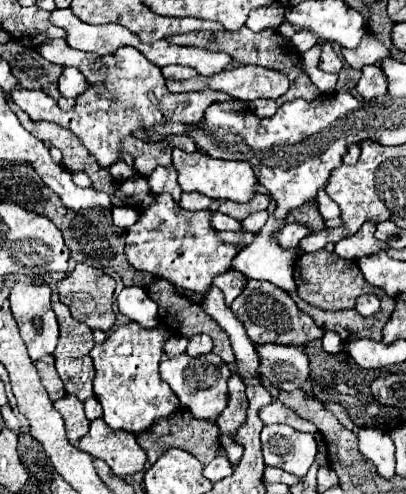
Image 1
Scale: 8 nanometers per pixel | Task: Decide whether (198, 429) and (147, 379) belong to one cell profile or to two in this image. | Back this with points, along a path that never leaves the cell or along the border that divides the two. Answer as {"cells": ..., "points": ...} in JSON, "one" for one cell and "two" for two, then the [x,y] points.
{"cells":"two","points":[[136,435],[146,432],[155,424],[155,420],[167,418],[167,416],[170,416],[180,407]]}

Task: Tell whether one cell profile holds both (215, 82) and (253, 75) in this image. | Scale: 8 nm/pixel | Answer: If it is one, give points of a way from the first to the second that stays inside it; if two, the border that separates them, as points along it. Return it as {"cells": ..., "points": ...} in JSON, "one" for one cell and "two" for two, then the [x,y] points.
{"cells":"one","points":[[234,82]]}

